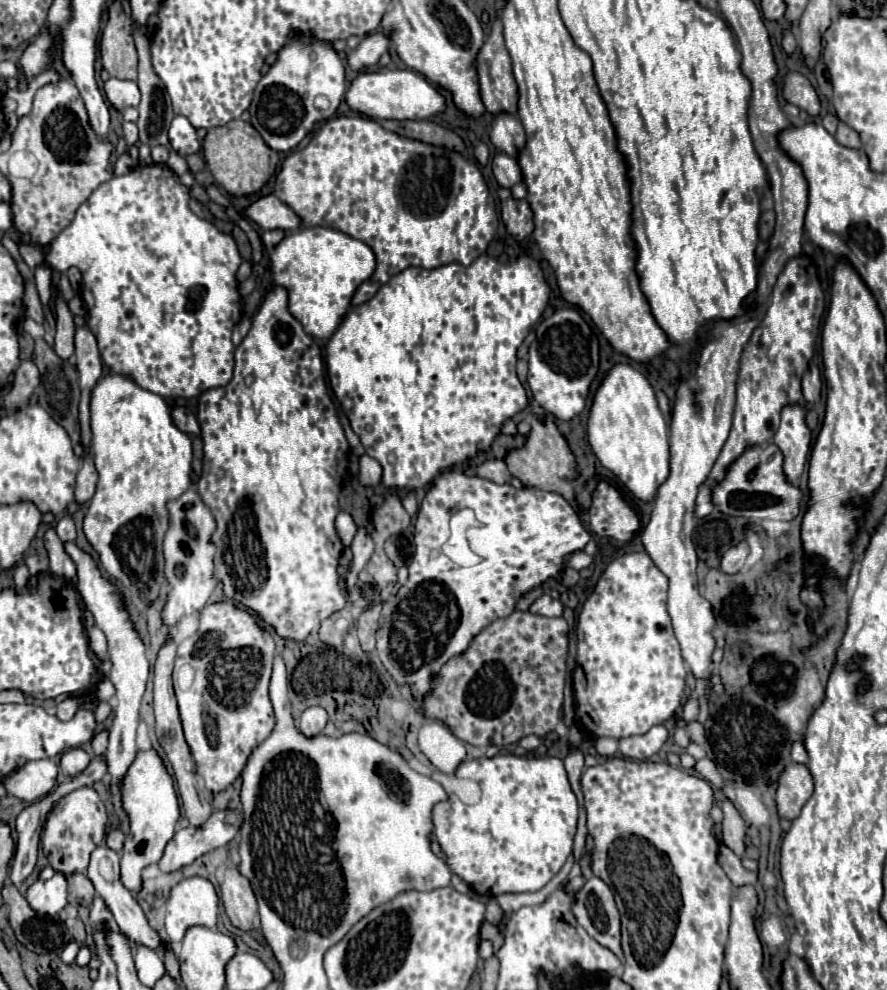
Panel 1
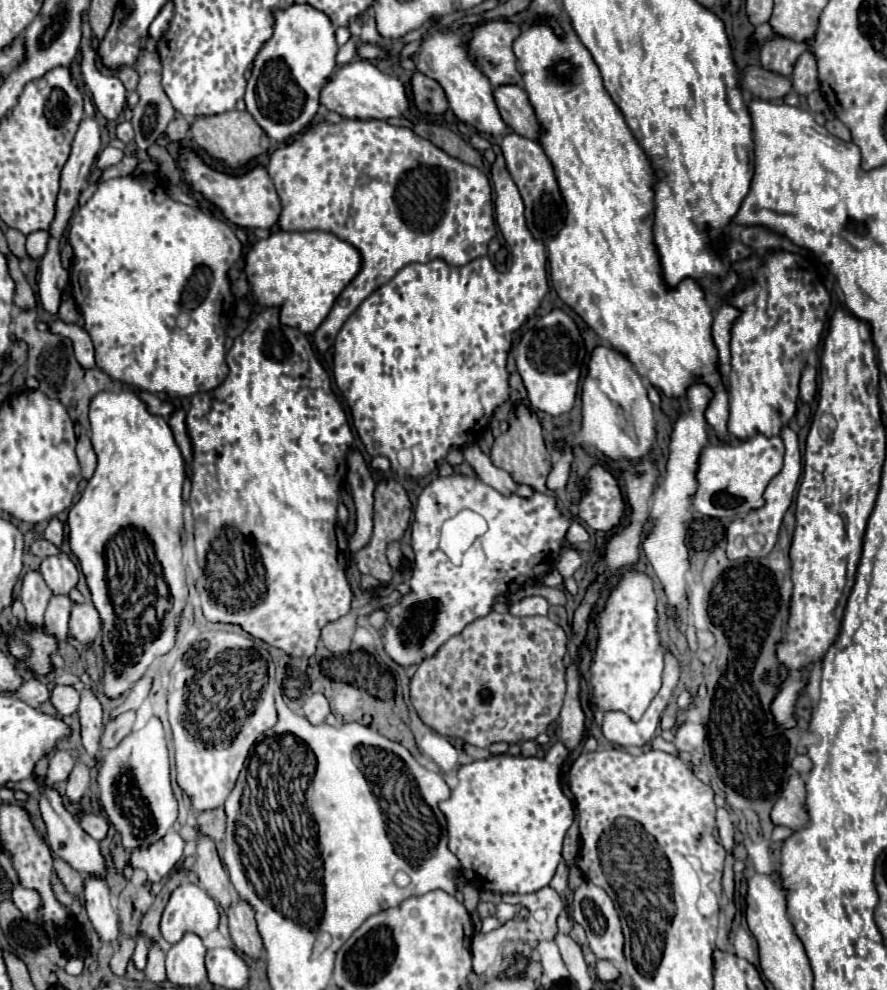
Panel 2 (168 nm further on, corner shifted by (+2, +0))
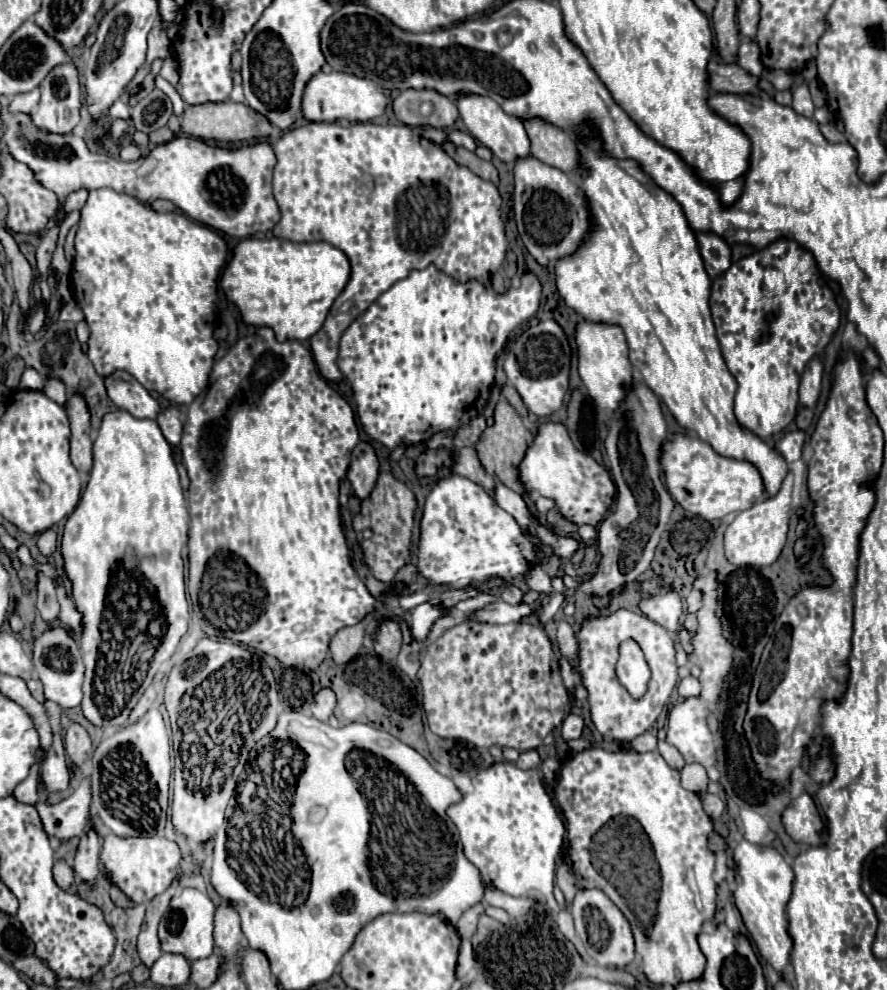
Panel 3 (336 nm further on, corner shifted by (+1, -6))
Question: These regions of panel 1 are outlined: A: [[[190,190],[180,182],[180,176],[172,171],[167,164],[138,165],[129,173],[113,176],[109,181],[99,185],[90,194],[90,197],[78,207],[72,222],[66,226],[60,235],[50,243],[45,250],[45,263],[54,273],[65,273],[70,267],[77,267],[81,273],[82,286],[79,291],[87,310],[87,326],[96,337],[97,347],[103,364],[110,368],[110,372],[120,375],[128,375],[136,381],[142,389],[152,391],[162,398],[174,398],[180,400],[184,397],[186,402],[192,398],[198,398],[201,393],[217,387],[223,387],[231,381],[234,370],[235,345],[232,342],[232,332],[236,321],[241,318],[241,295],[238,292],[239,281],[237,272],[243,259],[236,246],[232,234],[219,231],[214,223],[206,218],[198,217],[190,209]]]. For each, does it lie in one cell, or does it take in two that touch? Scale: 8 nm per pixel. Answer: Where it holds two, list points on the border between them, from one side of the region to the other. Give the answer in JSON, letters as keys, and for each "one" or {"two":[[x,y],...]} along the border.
{"A":"one"}

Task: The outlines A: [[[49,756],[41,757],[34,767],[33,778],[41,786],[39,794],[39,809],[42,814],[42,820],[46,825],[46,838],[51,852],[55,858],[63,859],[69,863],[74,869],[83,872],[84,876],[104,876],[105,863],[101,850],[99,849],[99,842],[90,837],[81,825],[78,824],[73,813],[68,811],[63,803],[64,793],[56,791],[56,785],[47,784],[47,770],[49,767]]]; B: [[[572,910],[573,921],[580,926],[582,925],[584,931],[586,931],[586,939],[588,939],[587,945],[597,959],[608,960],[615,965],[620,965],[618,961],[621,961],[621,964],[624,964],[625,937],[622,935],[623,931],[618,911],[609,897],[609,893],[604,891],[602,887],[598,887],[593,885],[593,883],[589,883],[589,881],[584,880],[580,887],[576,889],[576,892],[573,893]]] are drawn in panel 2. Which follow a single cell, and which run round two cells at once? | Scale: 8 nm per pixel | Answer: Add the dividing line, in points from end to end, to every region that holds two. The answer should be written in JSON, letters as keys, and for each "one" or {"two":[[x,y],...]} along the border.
{"A":"one","B":"one"}

